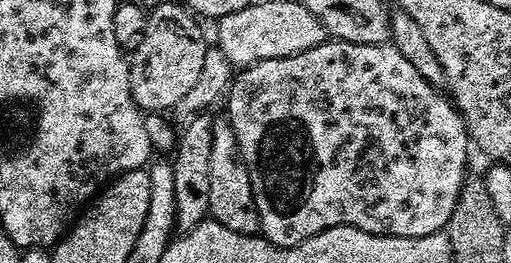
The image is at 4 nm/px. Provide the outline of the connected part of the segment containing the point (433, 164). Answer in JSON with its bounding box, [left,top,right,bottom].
[226,40,470,246]

